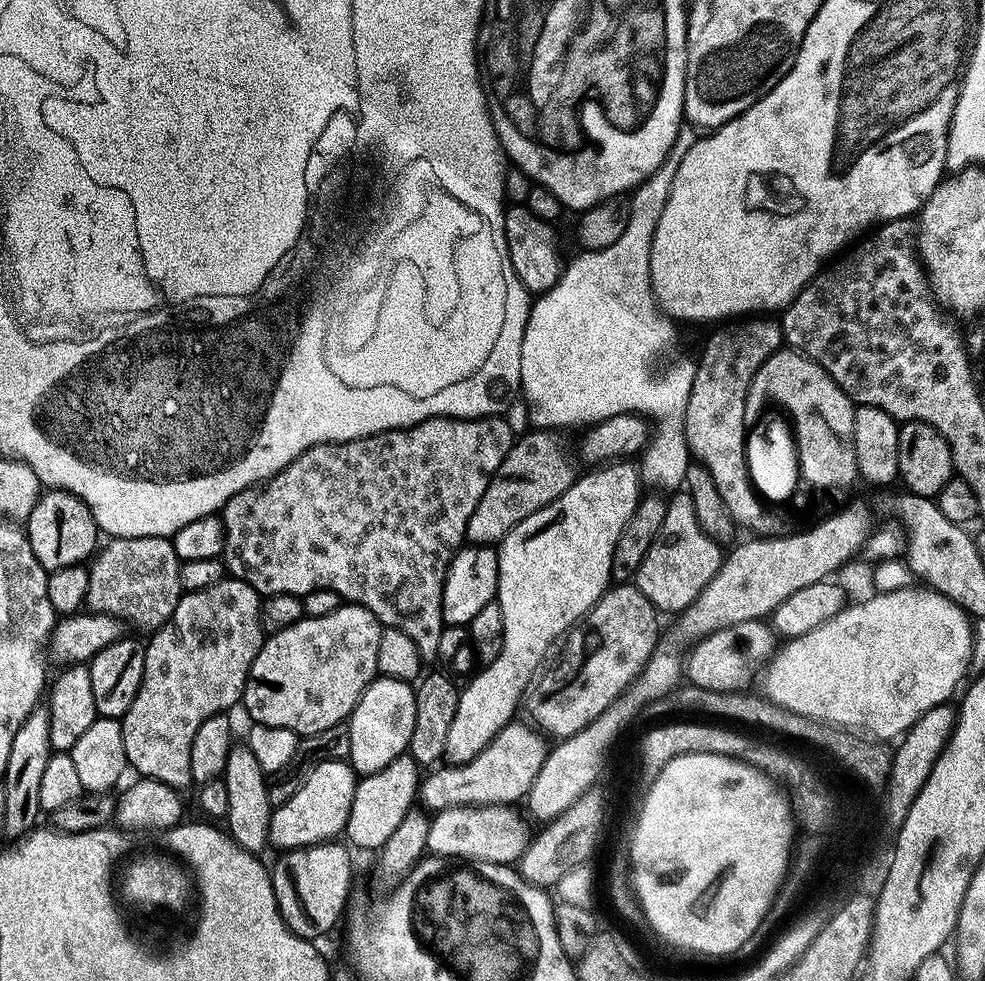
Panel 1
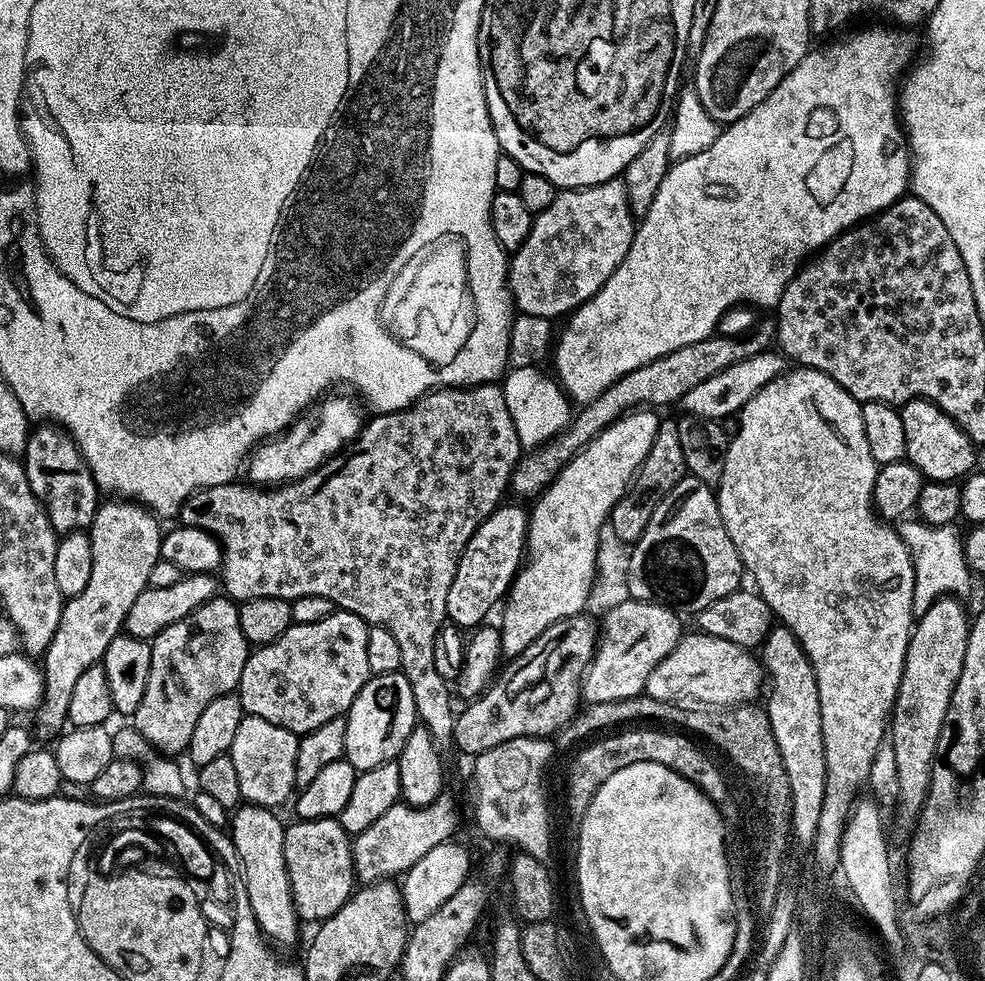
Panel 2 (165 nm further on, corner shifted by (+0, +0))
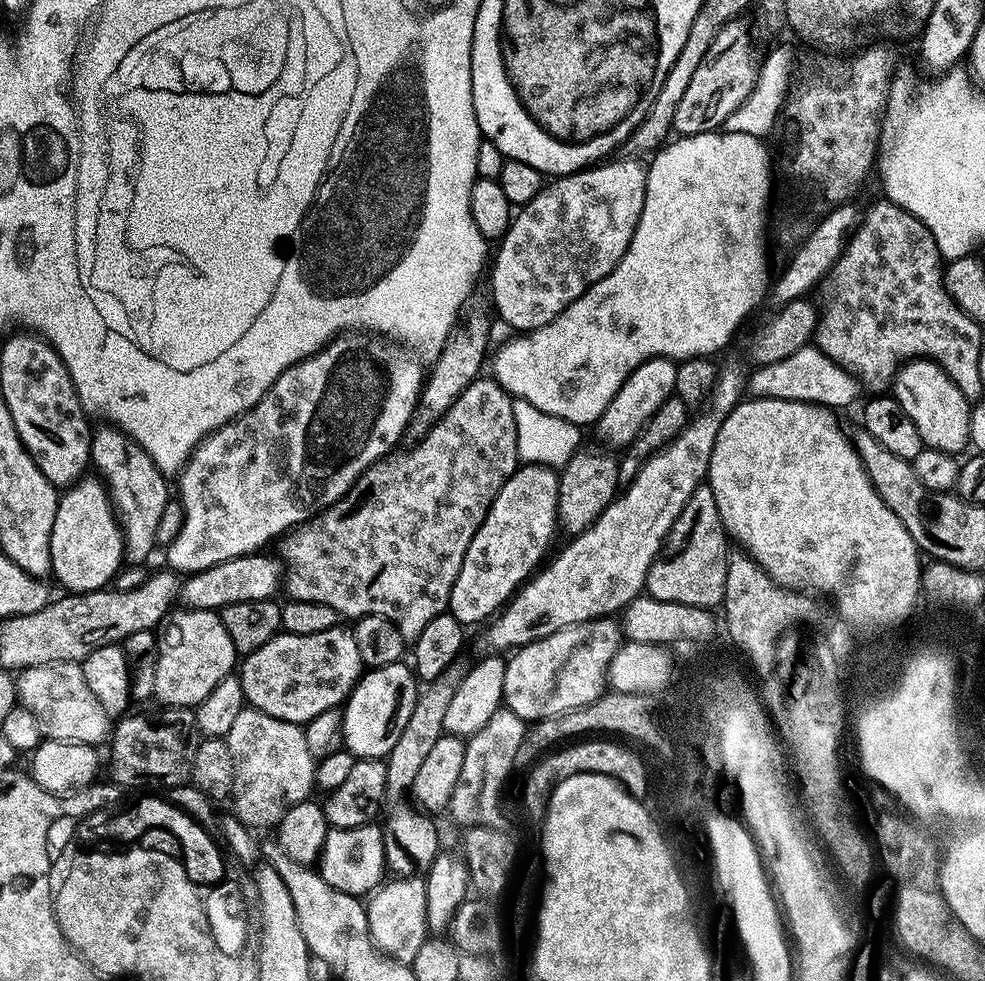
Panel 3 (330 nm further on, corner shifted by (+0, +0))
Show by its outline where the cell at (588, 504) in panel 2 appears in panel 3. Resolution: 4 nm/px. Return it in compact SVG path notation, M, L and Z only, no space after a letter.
M653 356L652 359L639 364L629 374L626 382L622 382L618 394L614 394L610 406L606 406L606 410L594 425L594 431L605 440L605 442L603 441L605 445L611 446L613 449L627 449L628 445L632 443L632 439L638 434L638 430L642 430L642 426L646 426L646 422L654 414L654 410L658 410L658 406L662 406L662 402L666 402L666 398L675 393L676 366L677 361L670 360L667 356Z

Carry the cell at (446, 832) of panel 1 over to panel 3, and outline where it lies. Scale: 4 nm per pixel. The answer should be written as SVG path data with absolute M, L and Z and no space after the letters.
M400 878L395 881L397 884L391 884L391 882L385 883L383 886L376 889L375 892L371 893L370 899L367 901L366 907L368 910L368 925L370 926L370 932L372 934L372 941L376 944L377 948L386 956L392 957L394 960L401 962L410 962L418 954L418 950L422 950L424 941L429 939L430 929L428 927L428 910L426 908L427 898L424 896L424 889L426 887L425 881L420 878Z

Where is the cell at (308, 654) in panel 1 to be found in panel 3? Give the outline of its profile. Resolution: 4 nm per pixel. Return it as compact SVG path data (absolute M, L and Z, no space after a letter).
M347 627L322 630L322 634L281 631L266 646L243 657L238 668L245 701L270 718L305 725L322 710L341 707L365 671L358 646Z

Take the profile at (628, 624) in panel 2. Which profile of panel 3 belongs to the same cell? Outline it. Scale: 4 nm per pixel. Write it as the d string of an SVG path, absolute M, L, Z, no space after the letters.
M603 618L582 621L568 625L548 637L532 641L515 649L506 660L506 682L504 683L503 703L525 722L545 720L551 716L561 716L575 708L592 704L606 691L608 667L622 643L622 628L615 619Z

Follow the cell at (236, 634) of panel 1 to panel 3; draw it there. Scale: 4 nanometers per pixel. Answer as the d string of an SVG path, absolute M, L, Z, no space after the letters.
M181 607L177 610L169 611L163 623L163 632L159 633L160 649L158 650L158 675L154 681L155 699L161 705L169 708L190 708L195 709L197 704L201 704L222 682L222 678L233 675L238 664L238 654L234 650L234 642L230 642L230 634L226 634L226 626L222 626L222 618L219 611L207 612L197 608Z

